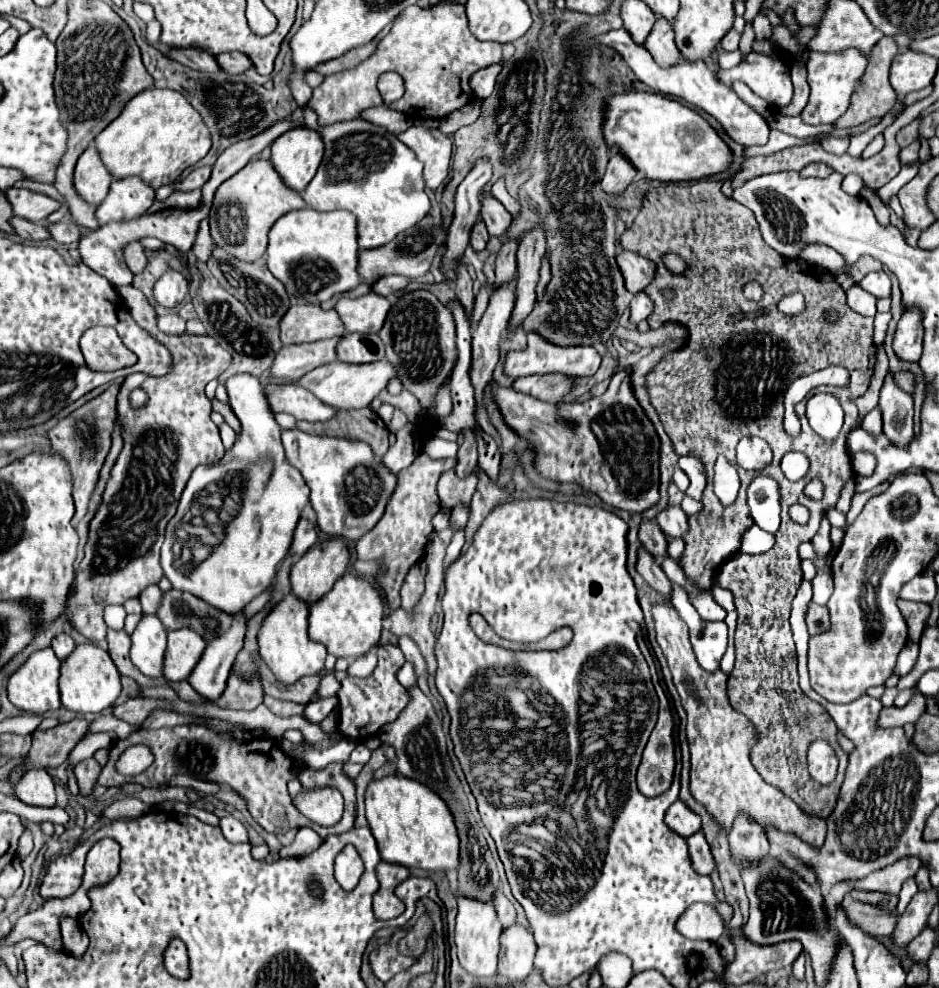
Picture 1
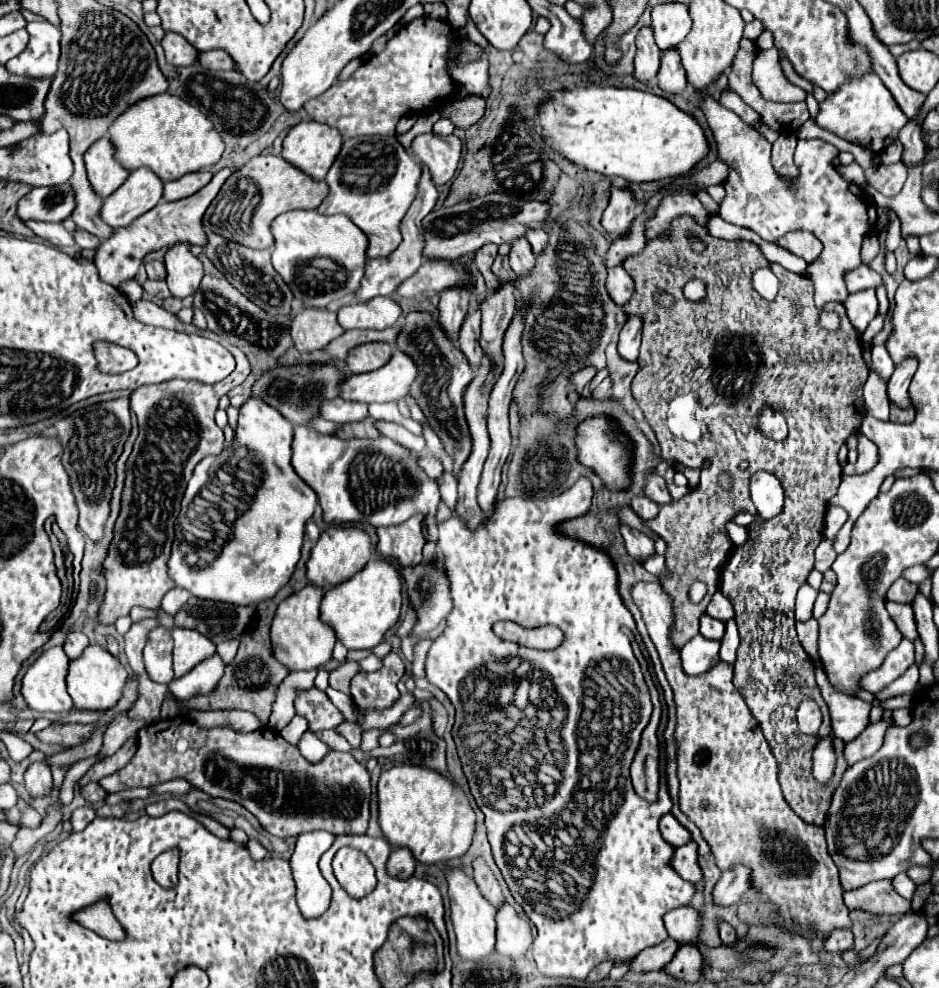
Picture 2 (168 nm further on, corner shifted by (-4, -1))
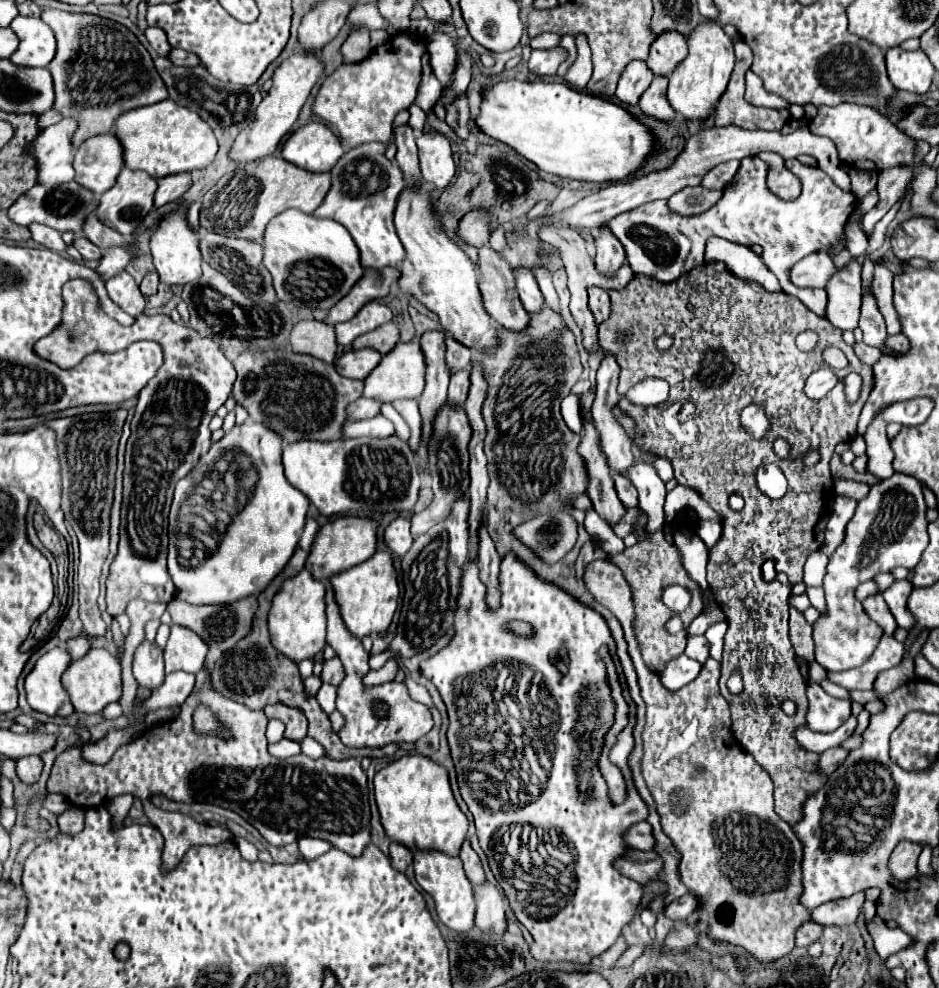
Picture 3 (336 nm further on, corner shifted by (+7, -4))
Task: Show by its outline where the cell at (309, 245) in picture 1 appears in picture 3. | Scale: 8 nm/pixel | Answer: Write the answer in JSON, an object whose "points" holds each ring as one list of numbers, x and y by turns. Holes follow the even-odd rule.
{"points":[[286,210,268,222,264,266,274,278,274,290,280,300,308,310,330,310,364,274,350,232,336,220,318,220,300,210]]}

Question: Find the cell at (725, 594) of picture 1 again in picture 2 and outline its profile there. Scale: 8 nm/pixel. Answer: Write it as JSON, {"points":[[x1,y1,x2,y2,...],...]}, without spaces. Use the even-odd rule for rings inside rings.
{"points":[[717,591,707,607,707,615,711,615,713,619,719,619,719,621,729,621,729,619,733,619,733,607,731,607,729,599]]}

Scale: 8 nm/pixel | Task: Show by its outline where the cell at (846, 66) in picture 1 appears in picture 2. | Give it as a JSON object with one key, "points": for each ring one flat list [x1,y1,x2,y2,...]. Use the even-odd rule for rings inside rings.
{"points":[[867,73,863,79,843,85,843,89,839,89,835,95,829,95,819,107,821,111,817,115,817,125,853,145,869,149,875,155,893,145,899,139,901,127,907,123,907,117,903,111,899,111,899,107,895,107,895,99,891,99,891,93,887,87,883,87,875,73]]}

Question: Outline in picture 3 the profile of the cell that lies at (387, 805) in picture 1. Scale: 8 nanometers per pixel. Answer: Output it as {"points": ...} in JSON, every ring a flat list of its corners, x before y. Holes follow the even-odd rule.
{"points":[[404,756,376,772,374,794,380,822,390,840,404,844,412,852,438,850,448,856,458,856,468,832,468,818,452,796,446,768,426,756]]}

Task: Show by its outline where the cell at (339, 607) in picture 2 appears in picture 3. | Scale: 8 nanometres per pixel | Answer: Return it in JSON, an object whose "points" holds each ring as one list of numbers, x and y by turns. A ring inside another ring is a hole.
{"points":[[376,552,372,558,368,558,368,562,362,562,360,566,346,570,344,574,336,574,336,578,330,578,330,584,336,592,336,604,340,606,342,622,350,634,354,634,356,638,364,638,368,634,384,632,390,626,400,596,390,552]]}

